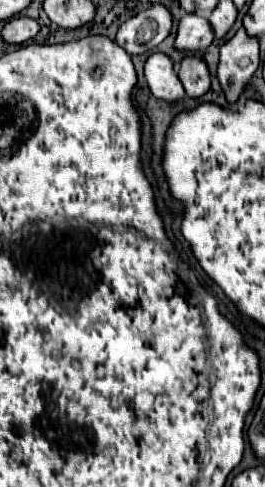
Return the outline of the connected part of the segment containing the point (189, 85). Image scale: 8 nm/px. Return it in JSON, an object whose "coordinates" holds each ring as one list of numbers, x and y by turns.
{"coordinates":[[197,55,183,57,181,69,179,69,179,79,181,79,185,93,189,97,205,95,209,91,209,85,211,85,207,63,203,61,203,57,197,57]]}

